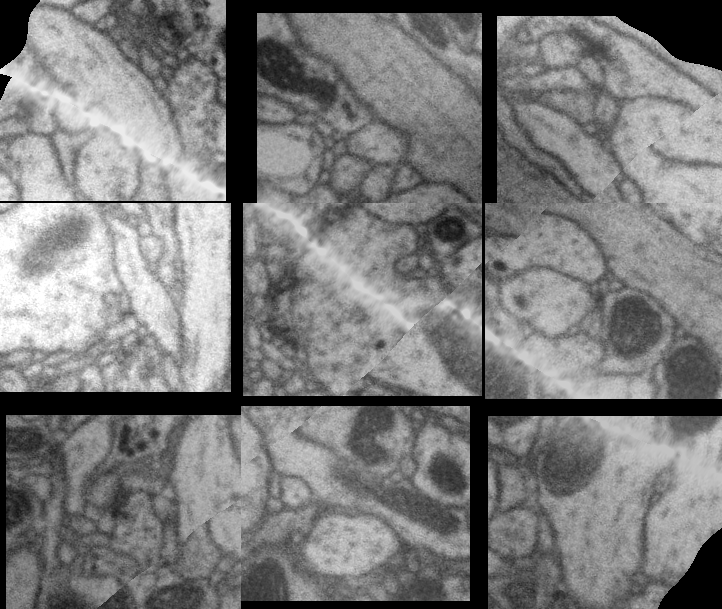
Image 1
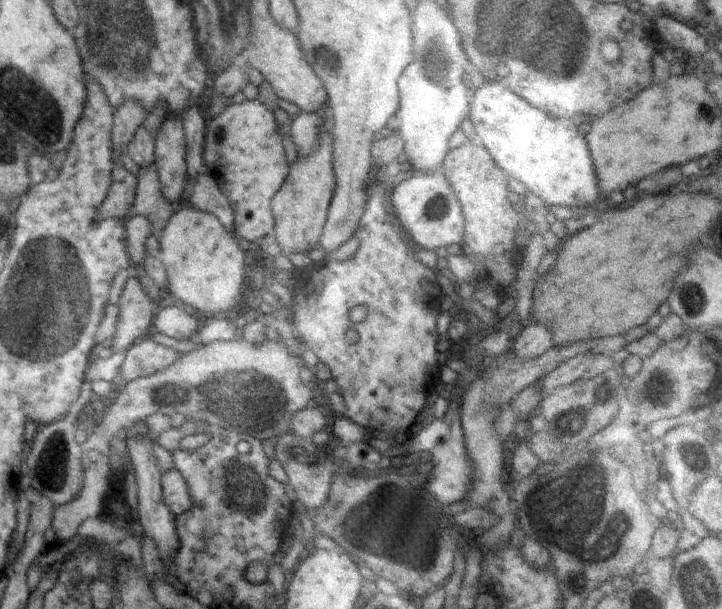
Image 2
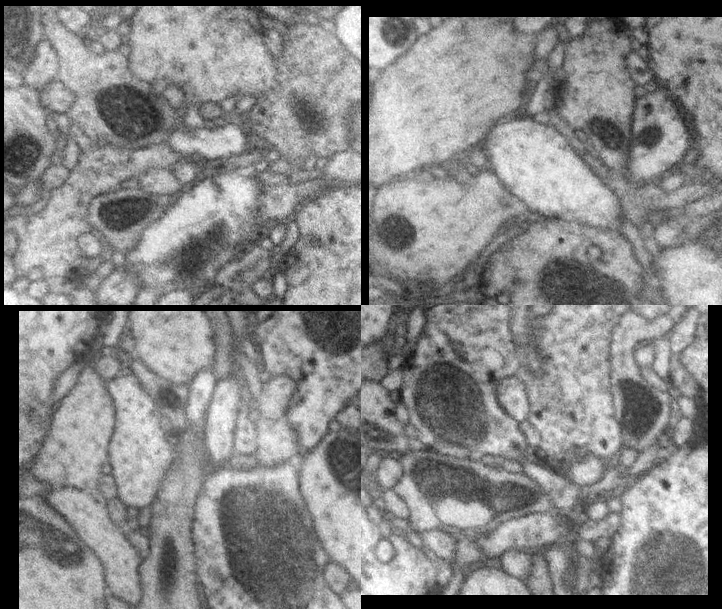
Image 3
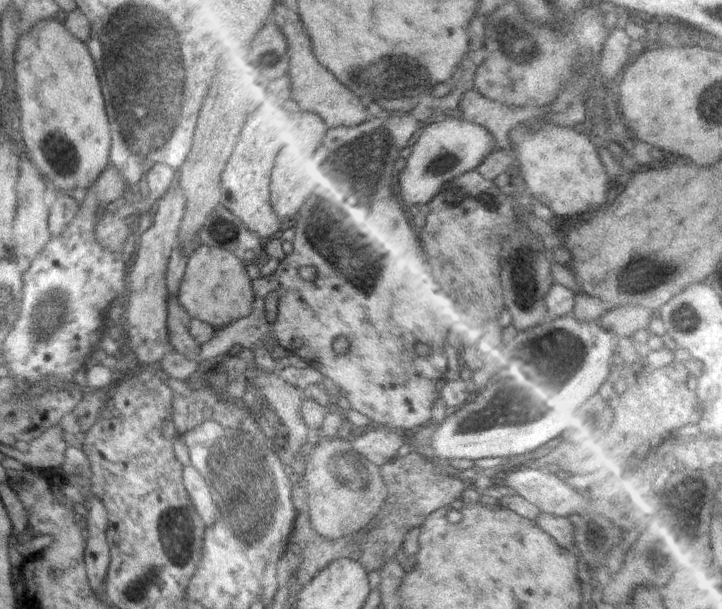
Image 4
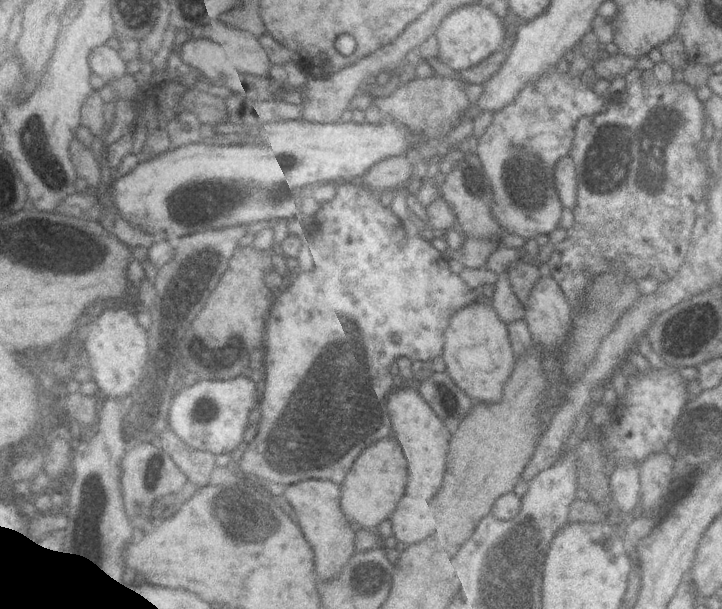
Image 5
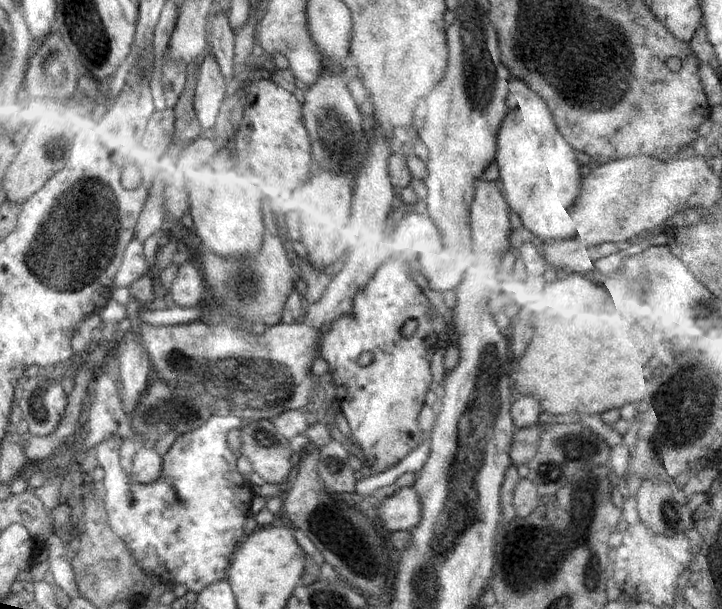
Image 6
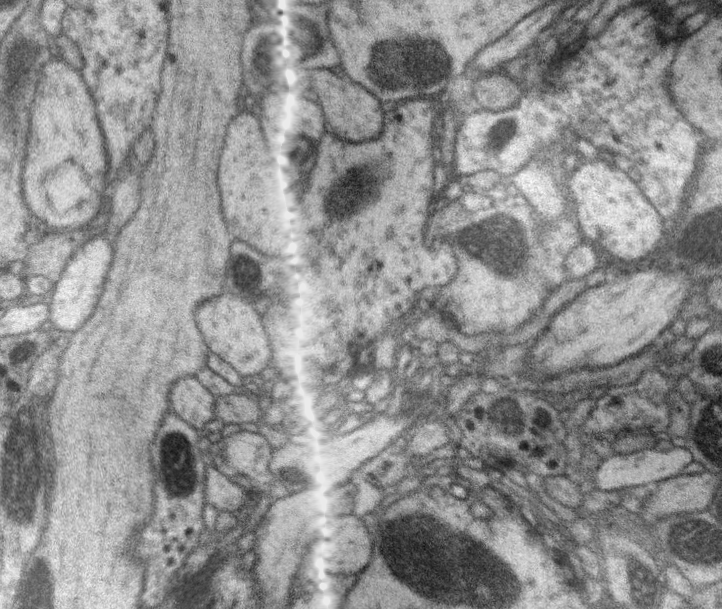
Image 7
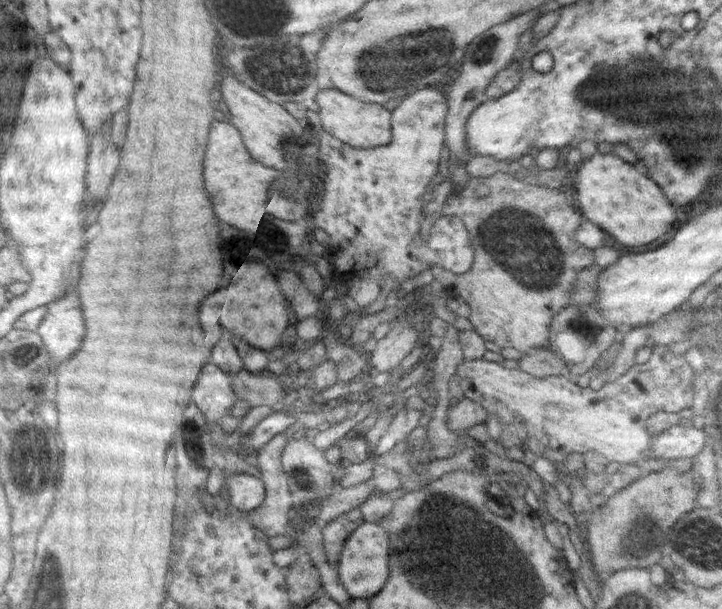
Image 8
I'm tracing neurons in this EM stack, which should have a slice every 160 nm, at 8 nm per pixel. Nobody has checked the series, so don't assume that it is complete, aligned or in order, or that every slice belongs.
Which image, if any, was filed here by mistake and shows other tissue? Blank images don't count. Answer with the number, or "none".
none

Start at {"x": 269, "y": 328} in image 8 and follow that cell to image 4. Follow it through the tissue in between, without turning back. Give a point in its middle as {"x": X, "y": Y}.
{"x": 214, "y": 287}

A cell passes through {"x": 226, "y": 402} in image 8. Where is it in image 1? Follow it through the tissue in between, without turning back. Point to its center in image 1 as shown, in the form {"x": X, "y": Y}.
{"x": 377, "y": 143}

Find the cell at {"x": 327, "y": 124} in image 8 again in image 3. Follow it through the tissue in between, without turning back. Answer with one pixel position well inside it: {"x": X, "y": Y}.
{"x": 90, "y": 521}

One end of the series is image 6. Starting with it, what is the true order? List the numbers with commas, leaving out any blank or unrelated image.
6, 2, 3, 4, 5, 1, 7, 8

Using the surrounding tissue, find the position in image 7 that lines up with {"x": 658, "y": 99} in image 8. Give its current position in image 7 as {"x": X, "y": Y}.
{"x": 644, "y": 121}

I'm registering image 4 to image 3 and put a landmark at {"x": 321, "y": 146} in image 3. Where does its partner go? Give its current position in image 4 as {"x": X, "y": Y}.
{"x": 397, "y": 471}

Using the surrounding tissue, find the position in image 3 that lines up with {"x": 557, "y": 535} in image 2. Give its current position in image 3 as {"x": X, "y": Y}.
{"x": 154, "y": 92}

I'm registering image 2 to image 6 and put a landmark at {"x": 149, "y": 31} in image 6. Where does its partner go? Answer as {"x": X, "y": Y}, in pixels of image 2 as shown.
{"x": 97, "y": 80}

